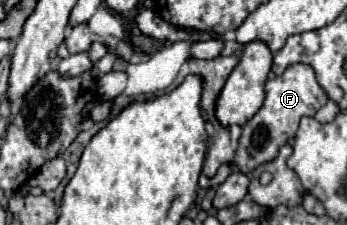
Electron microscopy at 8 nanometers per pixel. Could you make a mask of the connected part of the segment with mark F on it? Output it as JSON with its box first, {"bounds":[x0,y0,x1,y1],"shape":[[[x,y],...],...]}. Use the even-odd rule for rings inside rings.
{"bounds":[233,64,327,174],"shape":[[[293,64],[289,66],[281,76],[269,78],[265,84],[265,102],[259,108],[259,112],[243,126],[243,134],[239,138],[239,148],[235,154],[233,164],[249,174],[253,172],[257,166],[271,162],[279,148],[295,136],[299,120],[303,116],[315,116],[315,112],[327,104],[327,94],[325,90],[319,86],[317,78],[315,78],[315,70],[307,64]]]}

